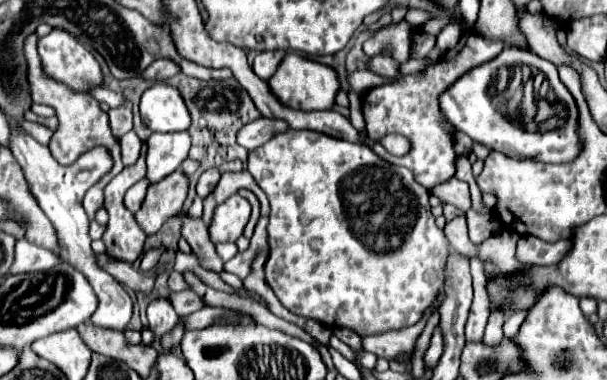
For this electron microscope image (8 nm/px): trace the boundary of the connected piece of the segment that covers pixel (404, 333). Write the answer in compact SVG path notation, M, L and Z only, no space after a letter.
M437 297L434 299L431 307L425 311L422 319L417 322L415 325L407 328L399 329L399 331L389 331L389 333L377 333L377 335L367 335L367 337L363 337L363 341L361 341L361 347L365 349L365 351L371 351L371 353L375 353L377 357L385 357L385 359L393 359L395 355L395 361L399 361L399 363L409 363L411 361L411 357L413 357L413 351L411 353L405 353L407 349L413 349L413 345L415 345L415 341L417 341L417 337L421 335L423 331L427 319L431 316L433 312L433 307L435 307L435 301Z

